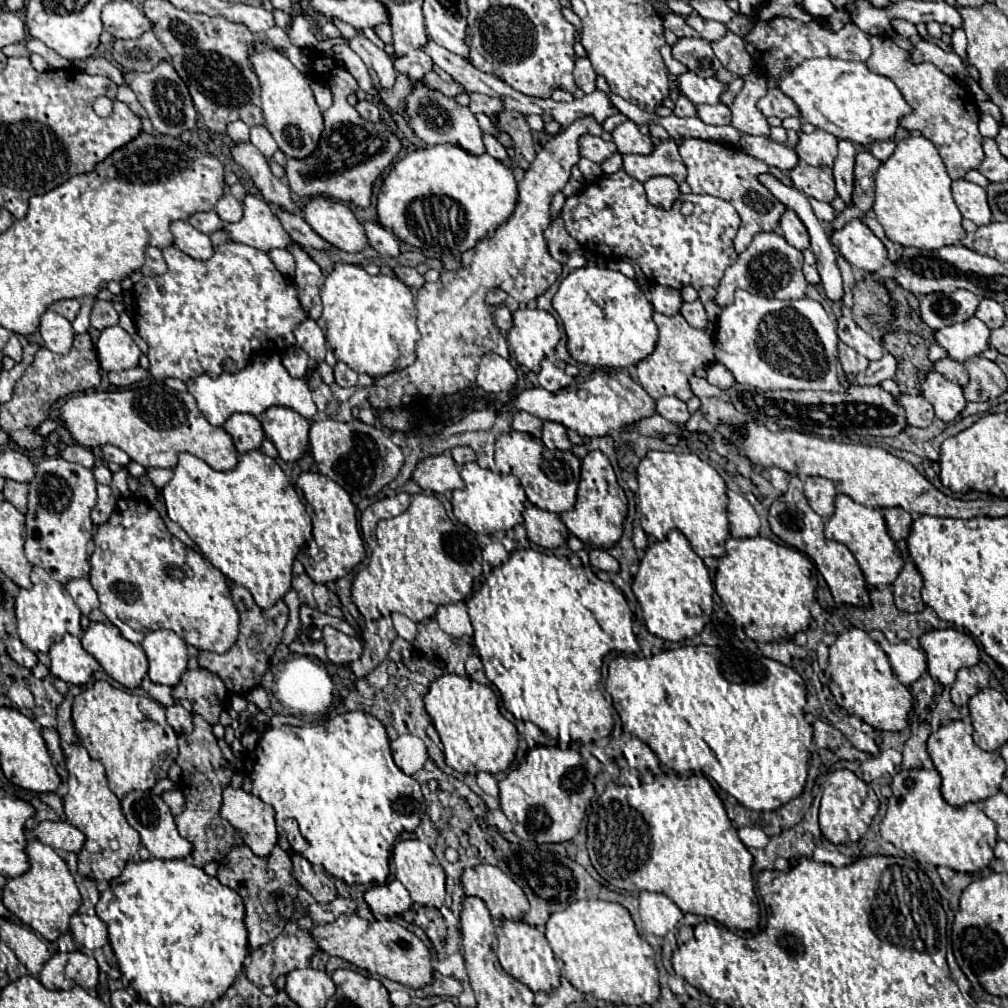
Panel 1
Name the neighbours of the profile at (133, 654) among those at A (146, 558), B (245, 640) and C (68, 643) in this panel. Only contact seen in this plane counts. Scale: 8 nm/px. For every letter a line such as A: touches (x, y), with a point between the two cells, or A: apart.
A: touches (118, 629)
B: apart
C: touches (90, 654)

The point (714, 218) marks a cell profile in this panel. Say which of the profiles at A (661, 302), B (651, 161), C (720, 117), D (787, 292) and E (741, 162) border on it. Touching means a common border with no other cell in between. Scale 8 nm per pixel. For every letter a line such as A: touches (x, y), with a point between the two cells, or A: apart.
A: touches (666, 286)
B: touches (632, 176)
C: apart
D: touches (725, 270)
E: touches (733, 208)

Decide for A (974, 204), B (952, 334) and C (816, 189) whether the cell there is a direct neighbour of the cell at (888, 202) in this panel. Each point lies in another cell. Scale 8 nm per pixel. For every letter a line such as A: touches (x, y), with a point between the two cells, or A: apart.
A: touches (954, 200)
B: apart
C: apart

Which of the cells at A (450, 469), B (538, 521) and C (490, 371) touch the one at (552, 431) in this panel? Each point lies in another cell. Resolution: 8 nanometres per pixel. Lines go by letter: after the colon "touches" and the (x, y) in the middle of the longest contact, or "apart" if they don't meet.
A: apart
B: apart
C: apart

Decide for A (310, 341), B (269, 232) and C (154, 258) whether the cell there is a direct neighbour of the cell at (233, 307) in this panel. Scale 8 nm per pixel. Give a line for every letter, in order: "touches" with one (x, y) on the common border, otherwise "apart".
A: touches (295, 329)
B: touches (249, 245)
C: touches (165, 264)

